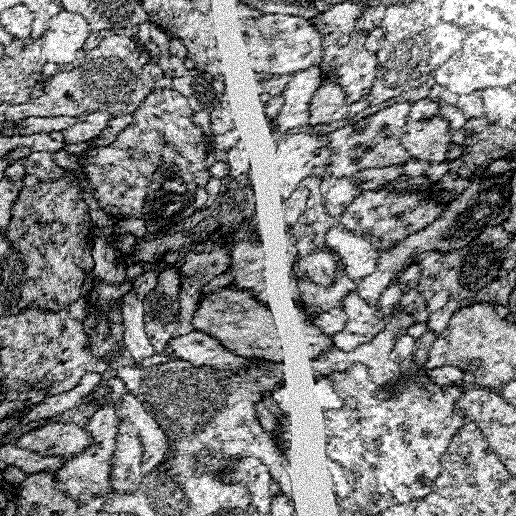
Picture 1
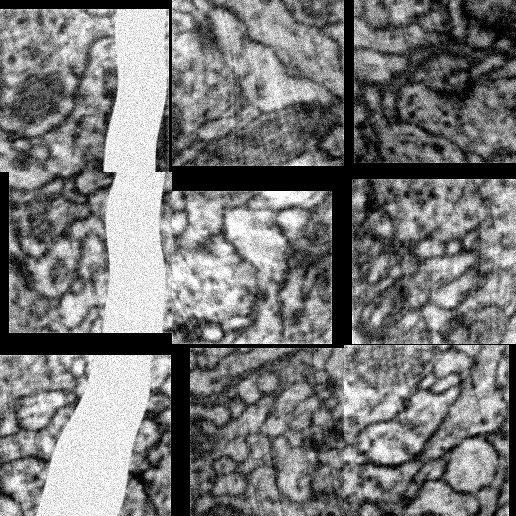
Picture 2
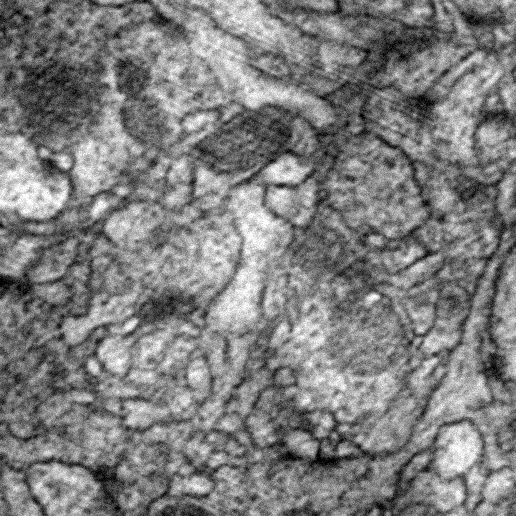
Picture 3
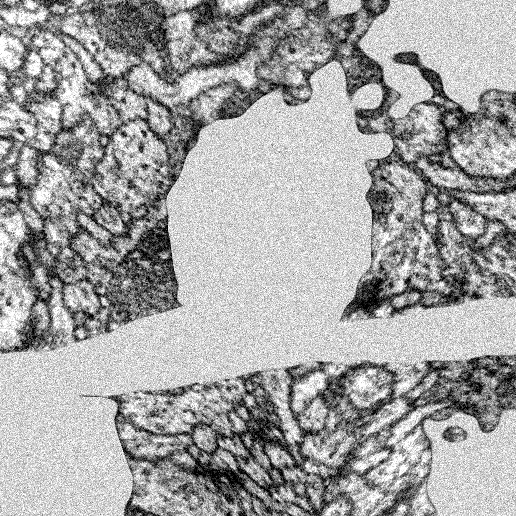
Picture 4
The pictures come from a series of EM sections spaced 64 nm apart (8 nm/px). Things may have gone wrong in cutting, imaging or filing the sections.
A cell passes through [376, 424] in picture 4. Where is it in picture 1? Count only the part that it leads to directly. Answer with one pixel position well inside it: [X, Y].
[458, 121]

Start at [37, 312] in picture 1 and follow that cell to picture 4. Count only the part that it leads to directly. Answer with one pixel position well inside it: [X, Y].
[78, 95]

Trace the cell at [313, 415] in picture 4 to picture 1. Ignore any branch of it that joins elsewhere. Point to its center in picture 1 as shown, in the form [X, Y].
[326, 111]

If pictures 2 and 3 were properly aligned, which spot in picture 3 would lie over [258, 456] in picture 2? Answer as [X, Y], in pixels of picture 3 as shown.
[221, 456]

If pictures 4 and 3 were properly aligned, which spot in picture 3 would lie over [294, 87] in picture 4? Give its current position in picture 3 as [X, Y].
[214, 109]

